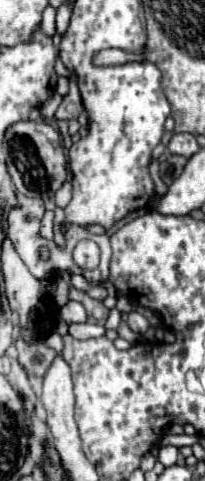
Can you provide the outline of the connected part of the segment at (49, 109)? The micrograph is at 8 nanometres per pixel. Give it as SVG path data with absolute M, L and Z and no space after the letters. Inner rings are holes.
M54 93L54 95L40 107L42 117L44 117L44 119L52 119L54 113L56 113L56 110L58 109L58 105L60 105L60 101L62 101L62 97L60 97L58 93Z

